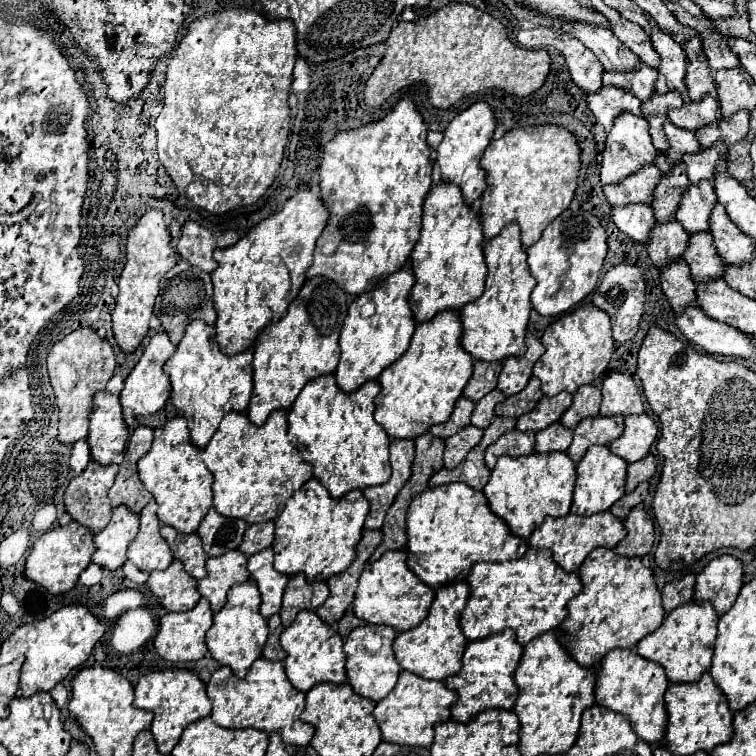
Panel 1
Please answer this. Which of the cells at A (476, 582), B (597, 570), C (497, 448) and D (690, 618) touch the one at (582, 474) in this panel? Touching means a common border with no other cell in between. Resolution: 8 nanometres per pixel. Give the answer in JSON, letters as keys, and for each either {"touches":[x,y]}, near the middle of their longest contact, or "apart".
{"A":"apart","B":"apart","C":"apart","D":"apart"}

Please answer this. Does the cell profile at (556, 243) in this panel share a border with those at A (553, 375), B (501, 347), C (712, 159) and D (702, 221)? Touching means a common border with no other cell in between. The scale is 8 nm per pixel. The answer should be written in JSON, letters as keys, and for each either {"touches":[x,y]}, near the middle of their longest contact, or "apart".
{"A":{"touches":[567,311]},"B":{"touches":[531,275]},"C":"apart","D":"apart"}

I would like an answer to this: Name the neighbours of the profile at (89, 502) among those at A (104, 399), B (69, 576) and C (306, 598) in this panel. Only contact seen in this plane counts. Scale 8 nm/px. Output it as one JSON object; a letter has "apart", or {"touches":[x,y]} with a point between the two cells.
{"A":{"touches":[100,463]},"B":{"touches":[83,525]},"C":"apart"}

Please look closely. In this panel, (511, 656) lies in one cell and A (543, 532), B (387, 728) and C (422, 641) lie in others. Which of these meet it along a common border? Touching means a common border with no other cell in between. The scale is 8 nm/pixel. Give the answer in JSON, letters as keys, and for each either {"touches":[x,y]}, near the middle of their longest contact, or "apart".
{"A":"apart","B":{"touches":[455,693]},"C":{"touches":[460,662]}}

